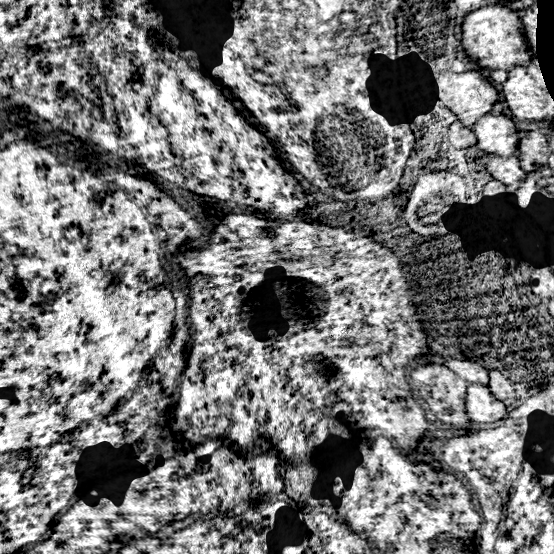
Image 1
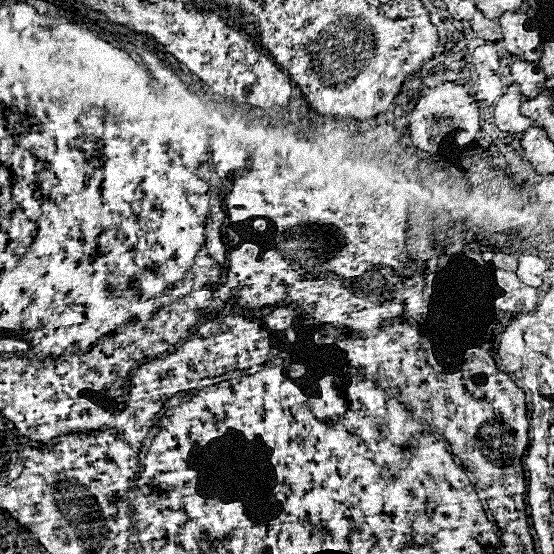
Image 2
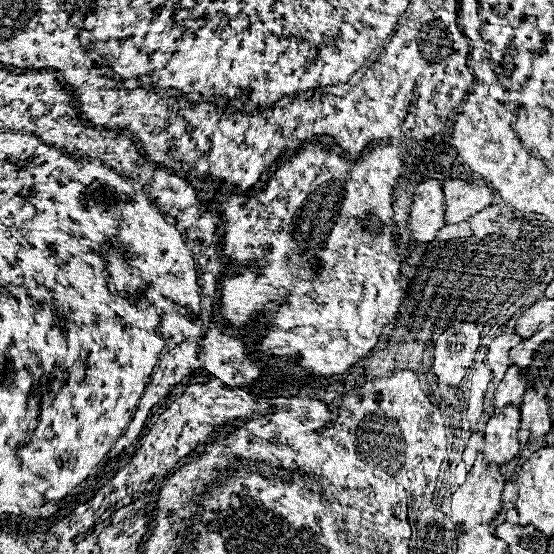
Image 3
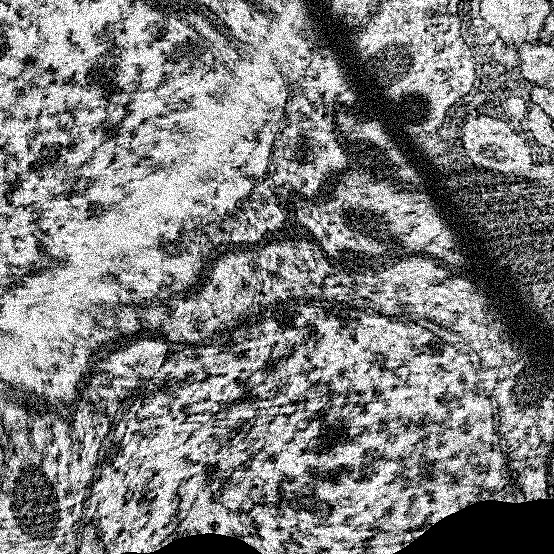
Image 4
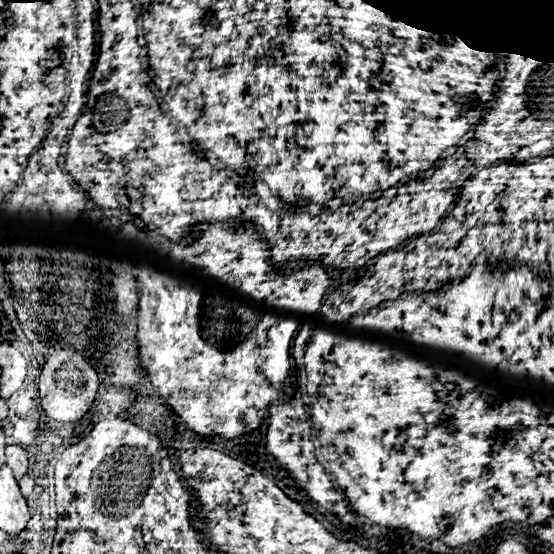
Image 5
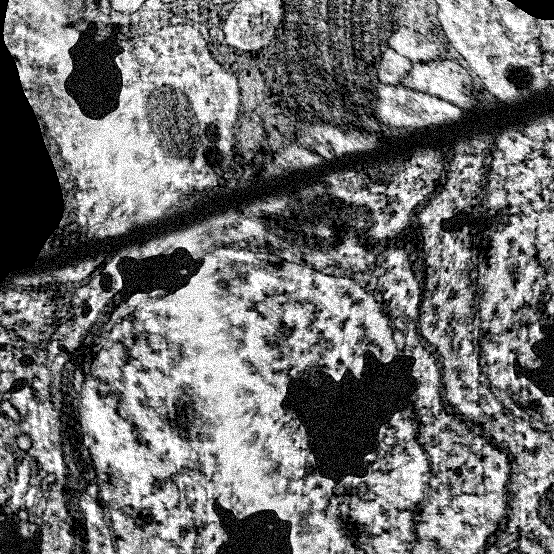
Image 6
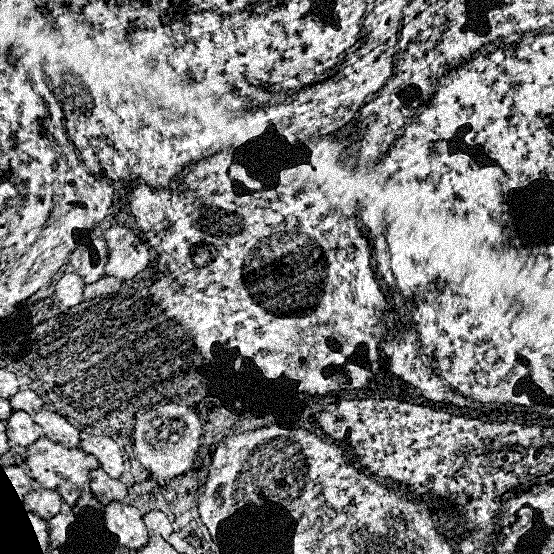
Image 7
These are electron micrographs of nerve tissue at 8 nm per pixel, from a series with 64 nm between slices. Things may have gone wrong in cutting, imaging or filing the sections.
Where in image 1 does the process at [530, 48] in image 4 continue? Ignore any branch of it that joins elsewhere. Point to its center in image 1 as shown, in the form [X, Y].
[497, 134]

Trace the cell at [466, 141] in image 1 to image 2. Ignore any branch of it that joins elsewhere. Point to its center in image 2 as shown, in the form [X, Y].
[488, 30]

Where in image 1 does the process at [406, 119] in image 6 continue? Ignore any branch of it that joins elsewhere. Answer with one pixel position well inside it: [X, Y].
[438, 386]

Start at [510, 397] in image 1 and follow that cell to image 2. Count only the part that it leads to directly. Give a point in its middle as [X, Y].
[530, 269]

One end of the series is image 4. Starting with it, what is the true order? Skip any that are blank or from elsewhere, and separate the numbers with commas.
4, 6, 3, 2, 5, 7, 1

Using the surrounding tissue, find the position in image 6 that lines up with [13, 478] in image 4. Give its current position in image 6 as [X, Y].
[538, 528]

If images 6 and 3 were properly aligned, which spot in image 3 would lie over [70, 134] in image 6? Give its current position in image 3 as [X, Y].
[348, 549]

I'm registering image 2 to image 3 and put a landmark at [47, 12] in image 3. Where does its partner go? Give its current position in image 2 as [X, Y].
[104, 490]

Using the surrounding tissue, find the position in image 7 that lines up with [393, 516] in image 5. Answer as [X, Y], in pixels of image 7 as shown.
[496, 400]

